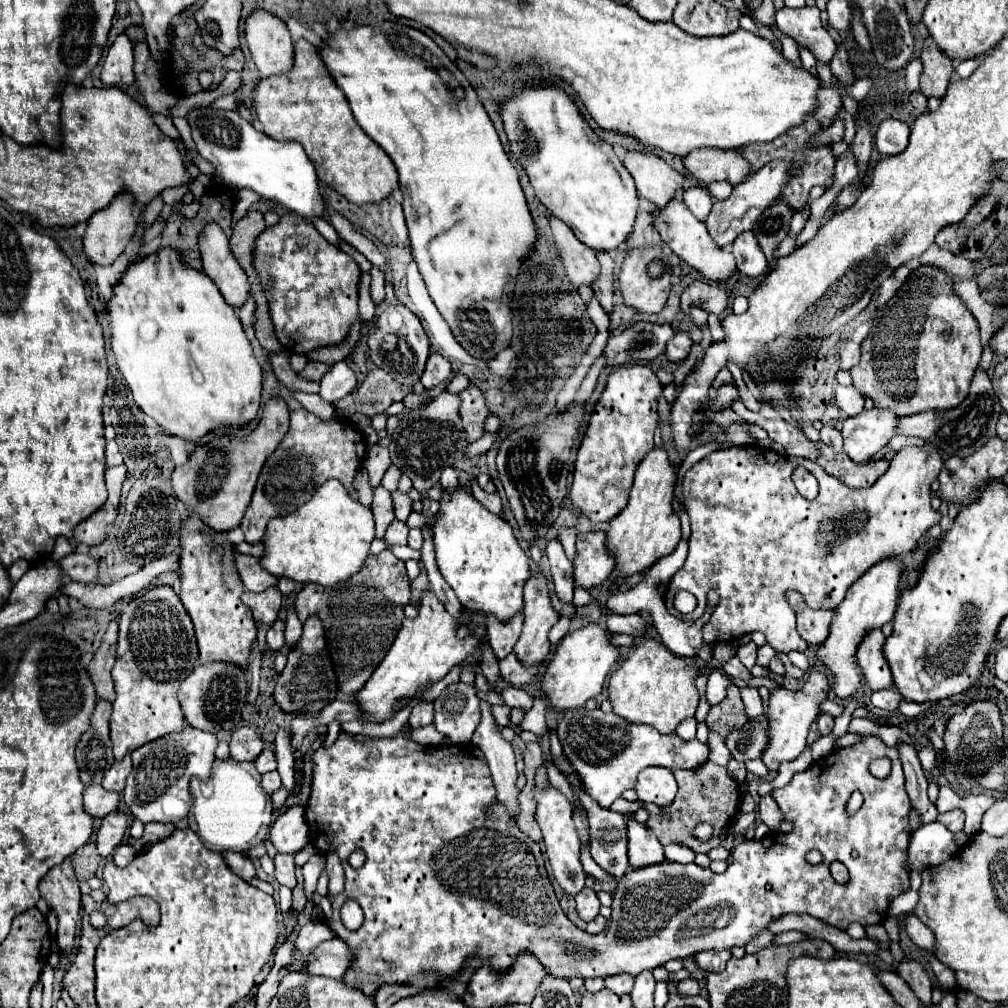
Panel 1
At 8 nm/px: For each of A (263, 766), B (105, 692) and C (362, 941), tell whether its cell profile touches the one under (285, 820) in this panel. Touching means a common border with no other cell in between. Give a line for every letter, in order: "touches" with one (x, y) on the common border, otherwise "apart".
A: apart
B: apart
C: touches (307, 823)

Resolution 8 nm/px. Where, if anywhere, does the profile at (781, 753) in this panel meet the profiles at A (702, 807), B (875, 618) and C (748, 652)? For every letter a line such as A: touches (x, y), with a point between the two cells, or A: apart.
A: apart
B: touches (828, 677)
C: apart

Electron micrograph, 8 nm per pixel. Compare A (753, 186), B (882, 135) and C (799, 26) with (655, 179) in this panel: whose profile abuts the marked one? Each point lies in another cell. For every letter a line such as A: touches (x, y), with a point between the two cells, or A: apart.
A: apart
B: apart
C: apart

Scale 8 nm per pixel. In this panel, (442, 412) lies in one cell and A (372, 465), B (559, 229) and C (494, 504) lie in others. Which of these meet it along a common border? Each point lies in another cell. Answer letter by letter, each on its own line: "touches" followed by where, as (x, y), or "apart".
A: touches (389, 455)
B: apart
C: apart

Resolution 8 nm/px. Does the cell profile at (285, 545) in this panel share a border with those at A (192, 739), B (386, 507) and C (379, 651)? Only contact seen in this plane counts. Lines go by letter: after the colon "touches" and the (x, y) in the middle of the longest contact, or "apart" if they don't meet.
A: apart
B: touches (374, 521)
C: touches (339, 581)

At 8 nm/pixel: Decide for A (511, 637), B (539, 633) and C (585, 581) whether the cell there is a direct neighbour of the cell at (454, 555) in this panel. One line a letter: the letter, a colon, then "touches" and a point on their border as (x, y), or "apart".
A: touches (501, 621)
B: touches (523, 592)
C: apart

